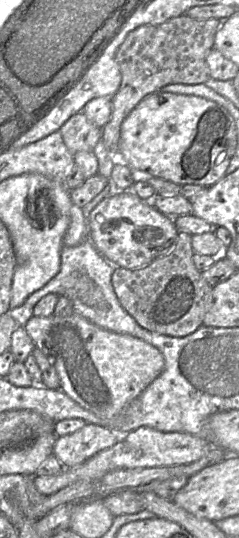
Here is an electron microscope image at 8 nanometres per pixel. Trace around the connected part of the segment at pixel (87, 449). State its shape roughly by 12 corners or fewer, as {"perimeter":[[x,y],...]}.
{"perimeter":[[86,423],[57,437],[53,455],[64,468],[112,447],[119,434]]}

